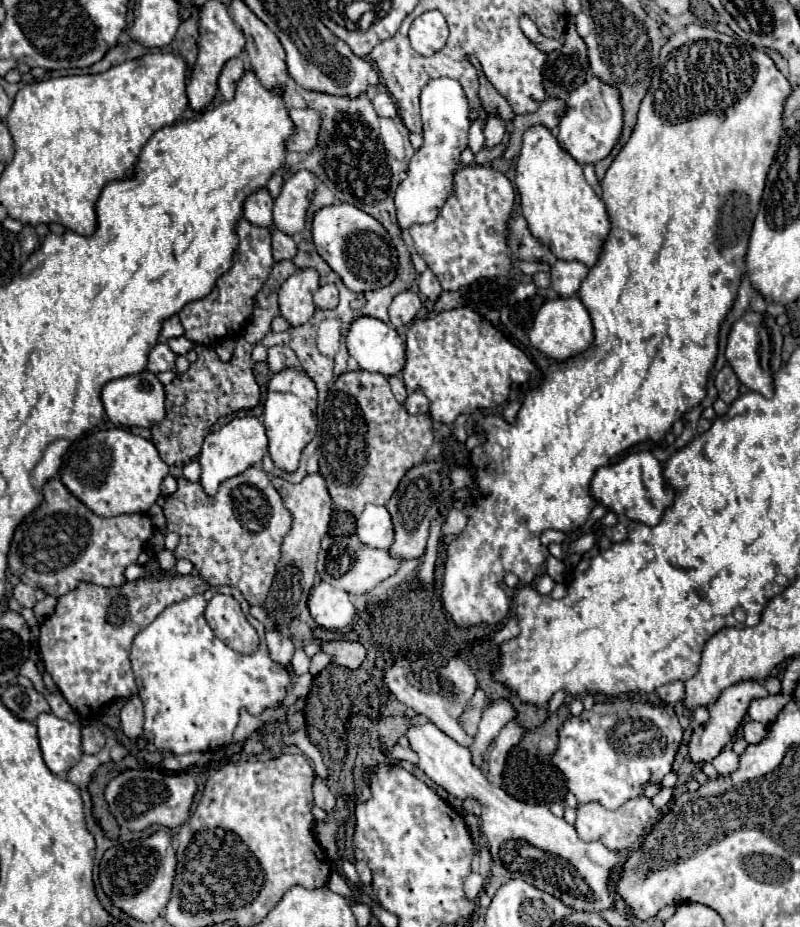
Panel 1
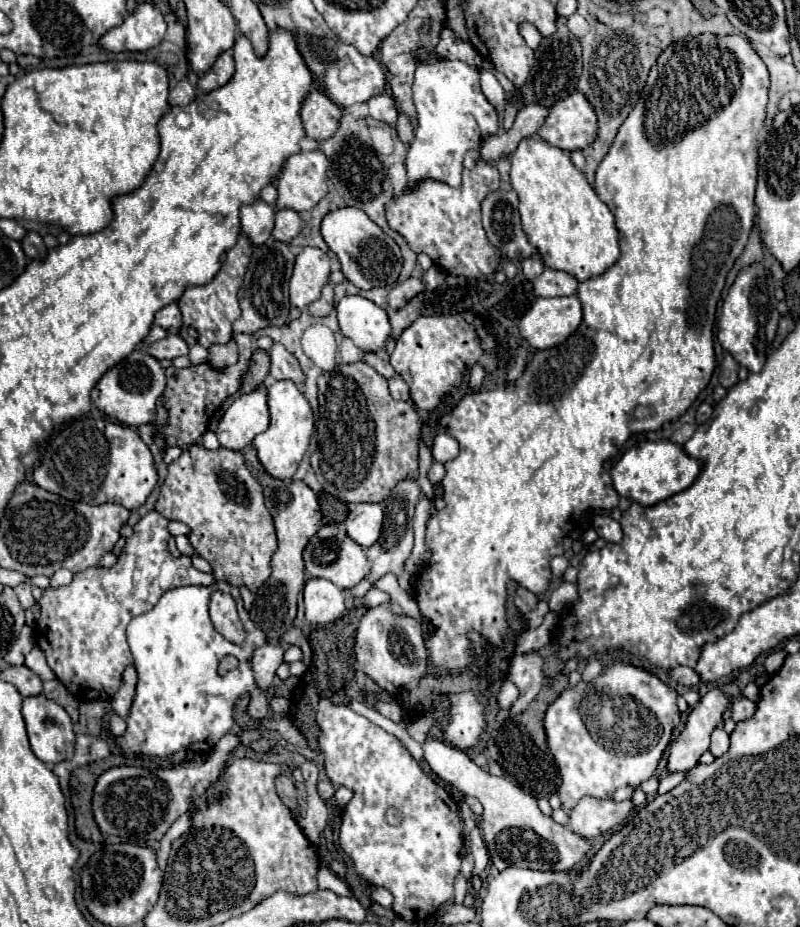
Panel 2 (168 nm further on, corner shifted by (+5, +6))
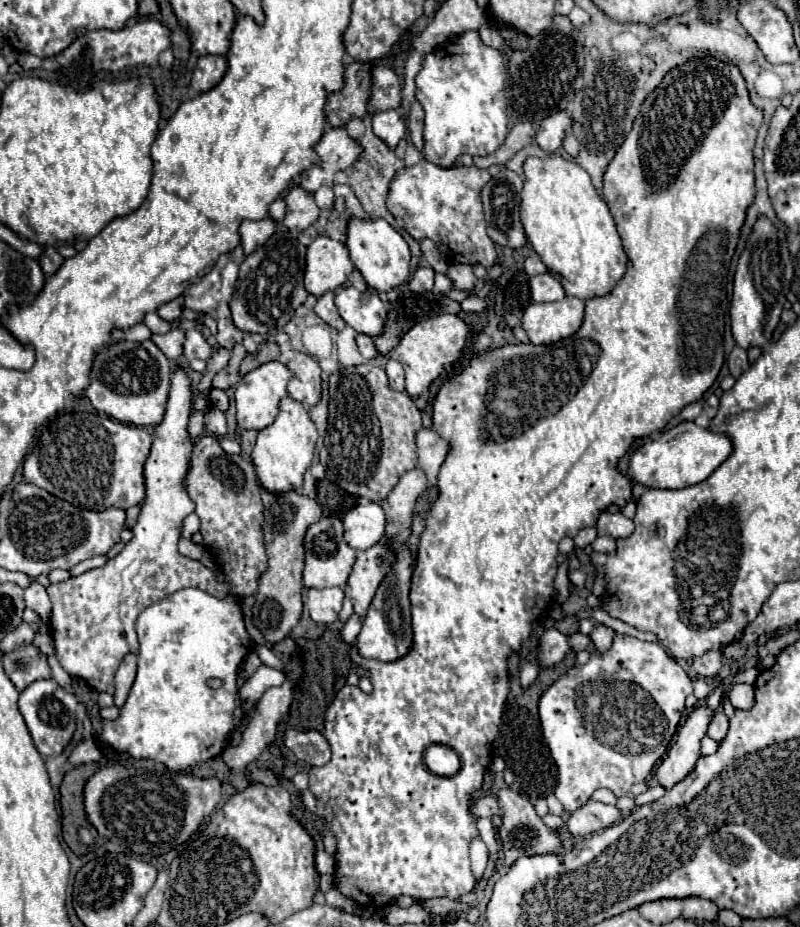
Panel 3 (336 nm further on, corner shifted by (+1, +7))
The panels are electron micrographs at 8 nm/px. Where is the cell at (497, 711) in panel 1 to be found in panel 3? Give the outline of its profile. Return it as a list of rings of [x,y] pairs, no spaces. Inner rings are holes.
[[[535,660],[527,662],[527,664],[521,668],[521,686],[523,686],[523,688],[527,688],[529,684],[535,682],[535,678],[537,678],[537,674],[539,674],[537,668],[539,668],[539,666],[537,666]]]

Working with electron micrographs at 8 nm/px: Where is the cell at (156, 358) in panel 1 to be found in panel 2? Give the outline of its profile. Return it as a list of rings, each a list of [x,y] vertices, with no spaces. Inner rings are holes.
[[[169,335],[161,341],[155,341],[147,347],[147,353],[155,359],[175,359],[179,355],[187,355],[187,343],[179,335]]]

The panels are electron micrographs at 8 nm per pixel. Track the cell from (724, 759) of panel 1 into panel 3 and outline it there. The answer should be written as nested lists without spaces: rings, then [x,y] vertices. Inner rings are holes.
[[[719,708],[719,710],[715,710],[715,712],[713,712],[713,718],[711,718],[711,724],[709,724],[707,734],[709,734],[713,740],[721,742],[721,740],[723,740],[723,736],[727,734],[727,728],[729,728],[729,720],[727,720],[727,716],[723,714],[723,710],[721,710],[721,708]]]

